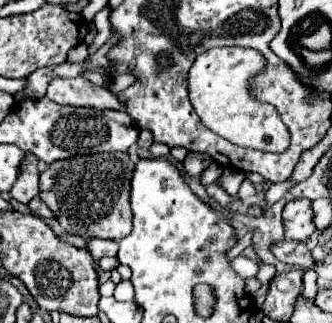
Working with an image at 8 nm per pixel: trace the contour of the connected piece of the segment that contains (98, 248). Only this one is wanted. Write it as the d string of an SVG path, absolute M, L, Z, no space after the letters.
M90 239L86 243L86 251L92 255L94 265L98 265L98 261L102 257L116 257L118 253L118 243L116 241L102 241L102 239Z

